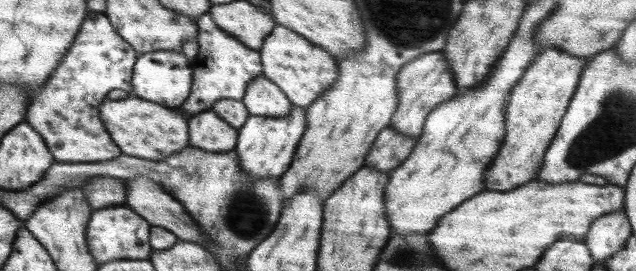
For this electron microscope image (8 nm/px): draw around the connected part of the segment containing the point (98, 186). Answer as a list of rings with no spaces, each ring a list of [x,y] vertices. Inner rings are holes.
[[[116,177],[95,178],[90,184],[84,186],[84,191],[96,211],[126,205],[128,202],[128,182]]]

